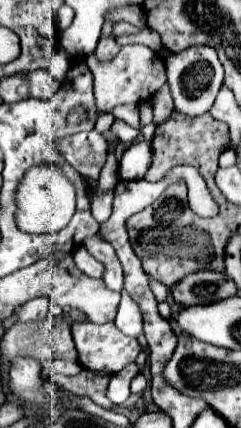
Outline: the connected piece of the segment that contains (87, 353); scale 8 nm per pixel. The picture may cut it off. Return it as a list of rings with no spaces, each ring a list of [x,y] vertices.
[[[73,322],[73,340],[79,352],[79,362],[93,372],[117,374],[129,362],[135,362],[141,352],[135,338],[125,336],[115,324]]]

